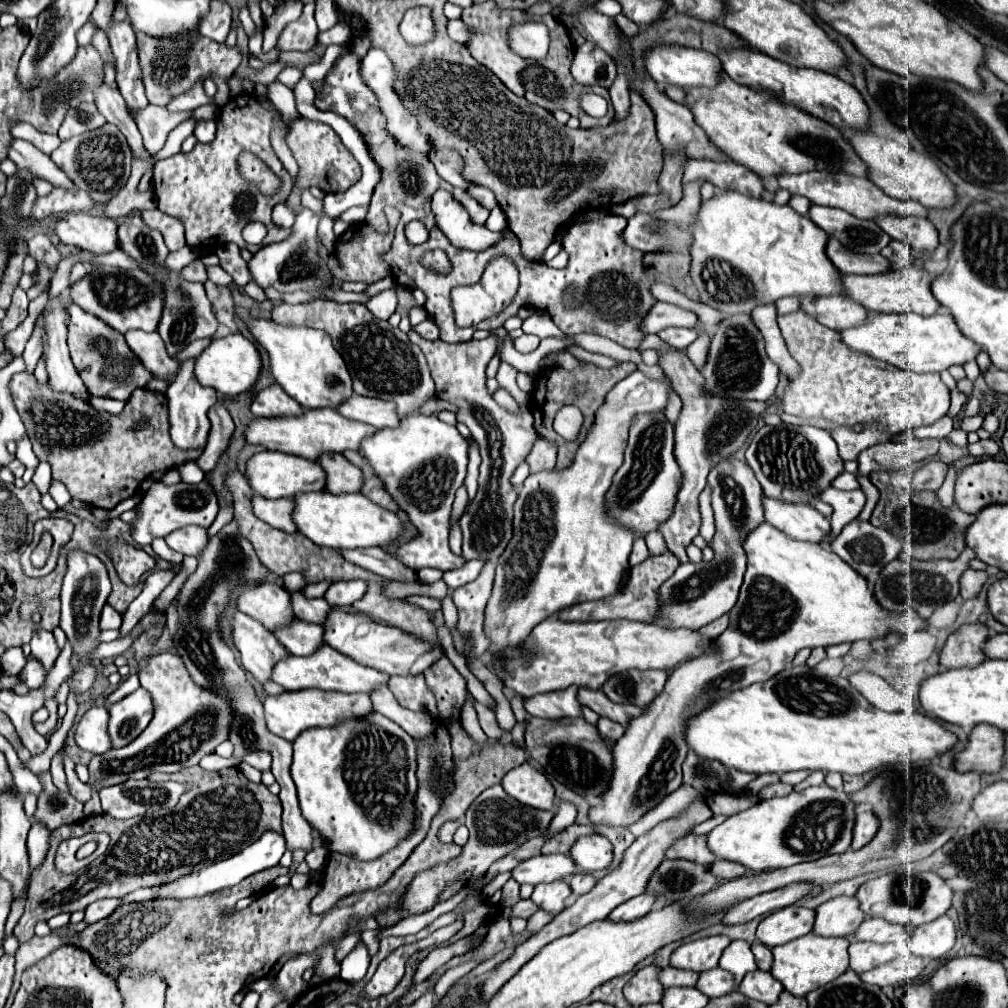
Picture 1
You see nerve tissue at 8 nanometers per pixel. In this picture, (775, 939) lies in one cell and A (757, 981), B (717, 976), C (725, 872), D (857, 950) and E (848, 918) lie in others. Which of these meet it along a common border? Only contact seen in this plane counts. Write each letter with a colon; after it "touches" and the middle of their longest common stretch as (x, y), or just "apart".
A: apart
B: apart
C: apart
D: apart
E: touches (814, 919)

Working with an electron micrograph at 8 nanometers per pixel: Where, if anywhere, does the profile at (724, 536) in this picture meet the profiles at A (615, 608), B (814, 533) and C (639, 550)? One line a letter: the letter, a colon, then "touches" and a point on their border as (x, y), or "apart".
A: touches (658, 591)
B: touches (763, 509)
C: apart

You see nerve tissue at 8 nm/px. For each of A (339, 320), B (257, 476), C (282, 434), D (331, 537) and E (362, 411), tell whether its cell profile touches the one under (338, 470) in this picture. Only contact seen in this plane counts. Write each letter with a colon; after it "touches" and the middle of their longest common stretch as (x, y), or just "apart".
A: apart
B: touches (325, 473)
C: touches (330, 452)
D: touches (341, 494)
E: apart

